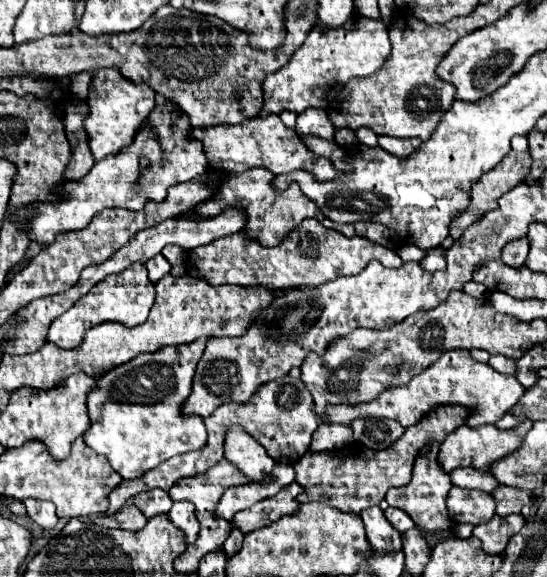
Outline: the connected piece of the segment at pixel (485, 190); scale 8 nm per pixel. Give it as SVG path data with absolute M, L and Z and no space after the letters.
M517 136L517 138L513 140L513 150L509 152L509 156L505 156L505 158L501 160L501 164L497 164L497 168L493 168L493 172L481 176L481 180L473 186L473 200L471 200L469 208L467 208L461 216L457 216L457 220L453 220L453 224L451 224L451 236L453 236L455 240L463 234L463 230L465 230L469 224L481 220L487 212L495 210L497 200L499 200L505 192L509 192L511 188L515 188L517 184L521 184L521 182L527 178L529 168L531 168L531 156L529 156L529 146L527 146L525 142L527 142L525 136Z

